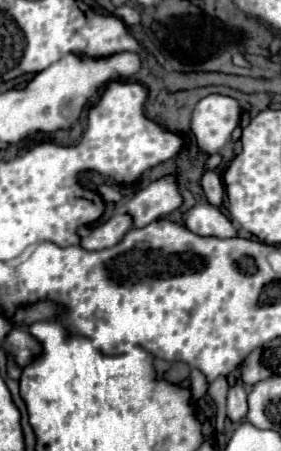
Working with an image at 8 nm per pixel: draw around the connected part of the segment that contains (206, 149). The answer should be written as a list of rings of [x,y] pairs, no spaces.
[[[209,94],[201,98],[191,114],[191,132],[197,140],[199,158],[219,152],[239,126],[241,104],[223,94]]]

